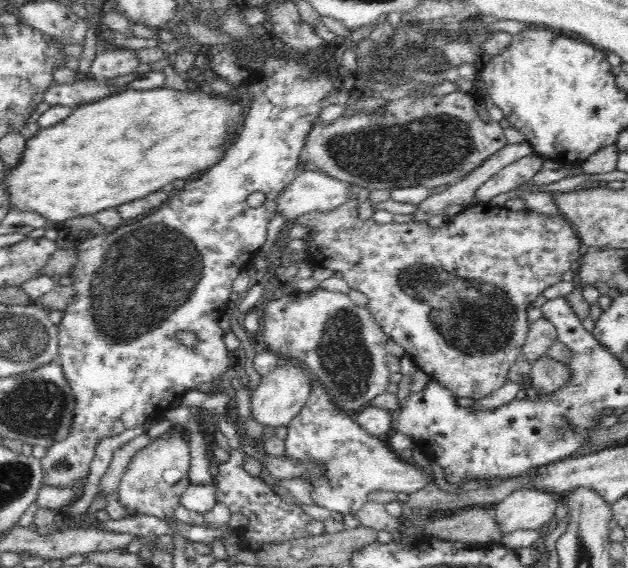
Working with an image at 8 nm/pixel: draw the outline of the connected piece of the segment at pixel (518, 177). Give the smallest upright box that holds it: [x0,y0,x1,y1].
[475,154,544,202]

